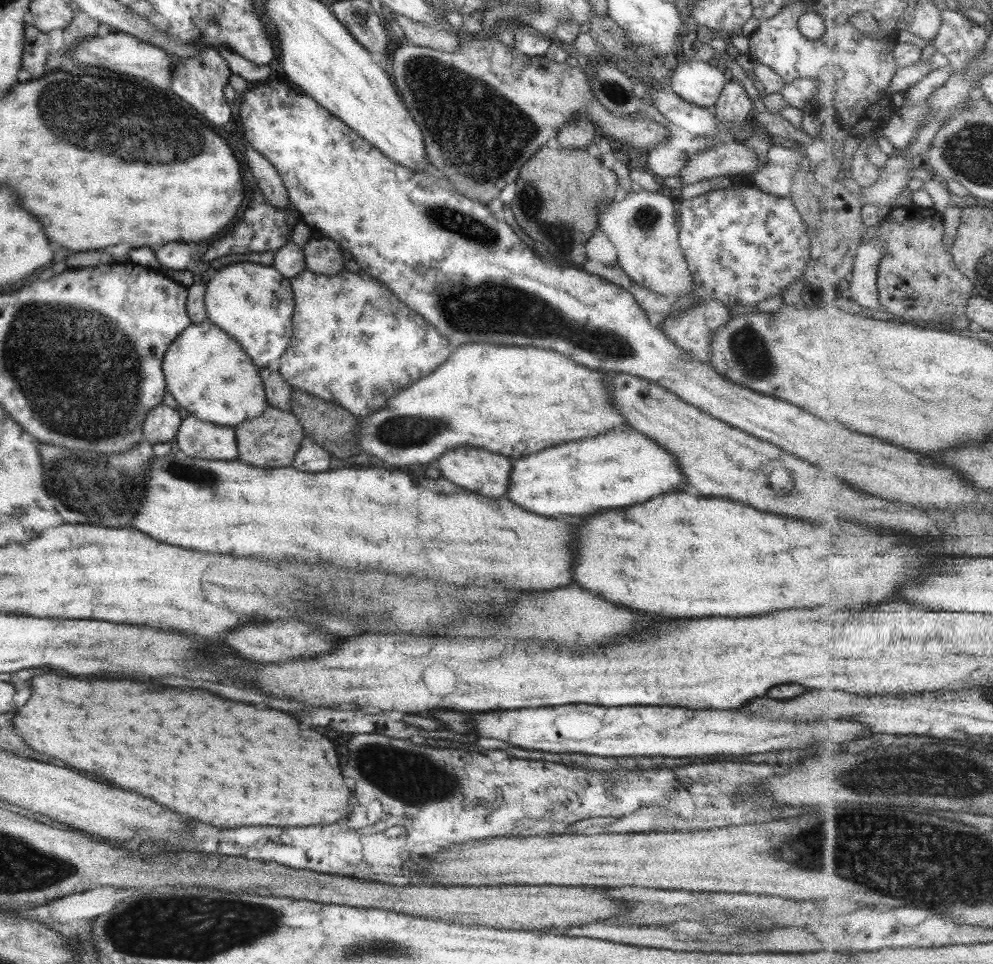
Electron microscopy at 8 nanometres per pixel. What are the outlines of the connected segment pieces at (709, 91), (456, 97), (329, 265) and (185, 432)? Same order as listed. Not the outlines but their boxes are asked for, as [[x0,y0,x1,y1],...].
[[669,60,725,108],[392,33,668,205],[301,236,346,276],[174,415,237,461]]

